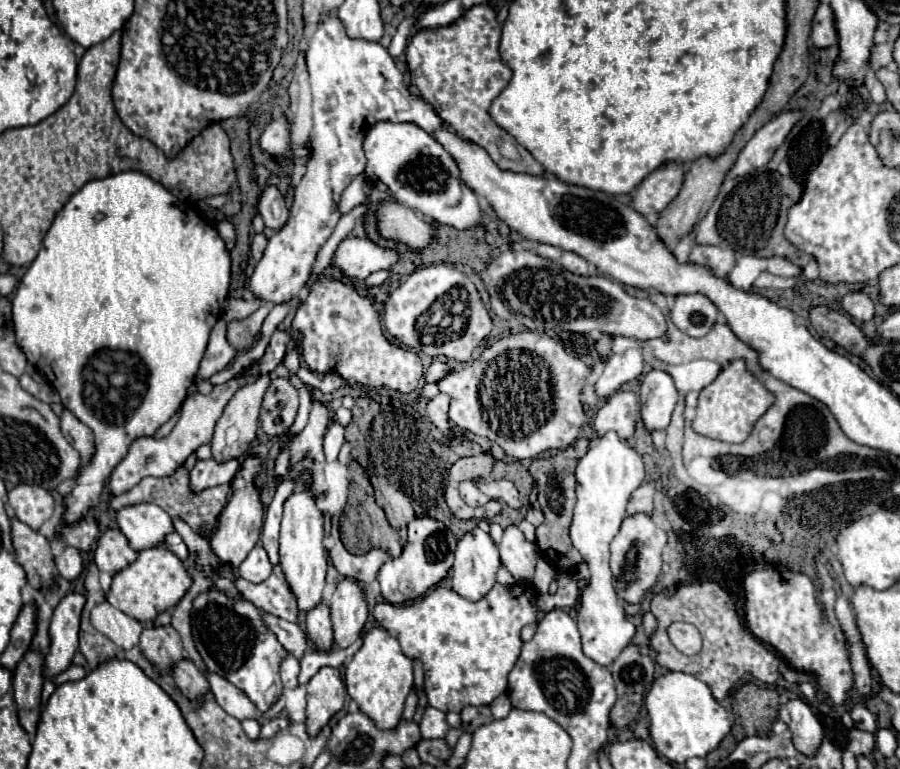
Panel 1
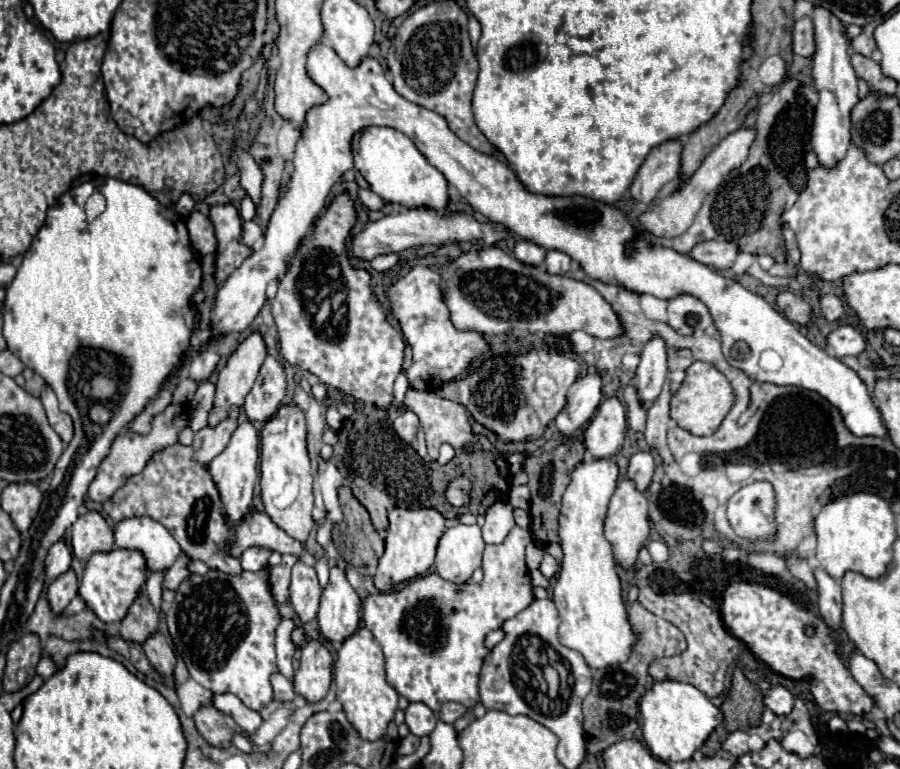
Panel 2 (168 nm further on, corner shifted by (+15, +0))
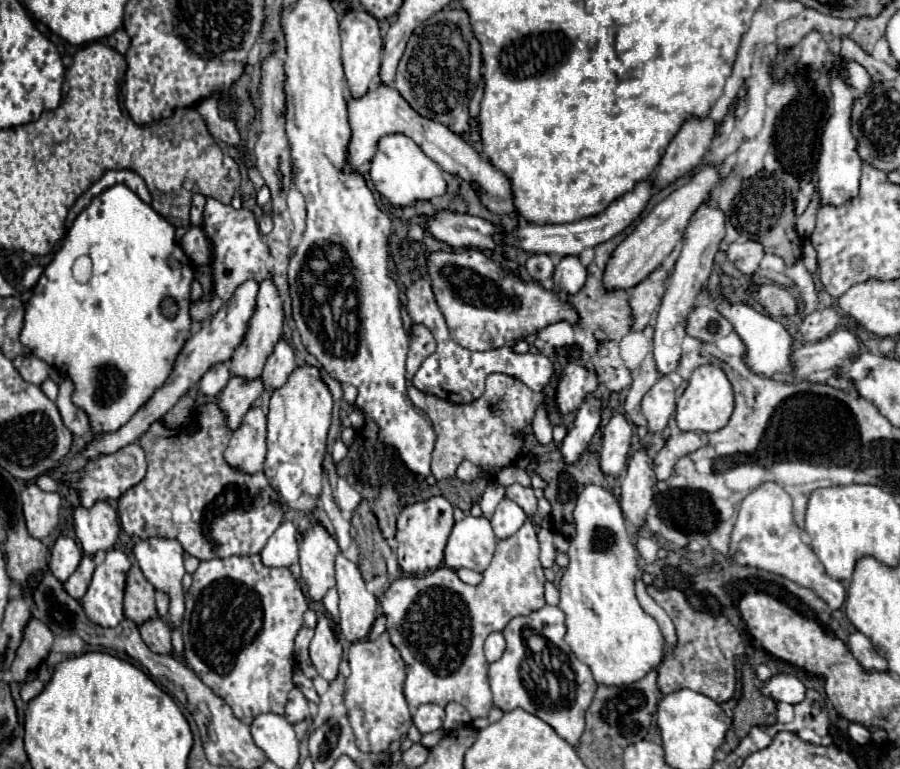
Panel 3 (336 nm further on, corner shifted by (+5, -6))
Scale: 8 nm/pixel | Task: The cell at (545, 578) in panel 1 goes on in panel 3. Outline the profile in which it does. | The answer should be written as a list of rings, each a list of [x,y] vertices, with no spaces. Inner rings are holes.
[[[540,530],[538,532],[538,540],[540,540],[540,562],[544,568],[554,566],[556,560],[556,548],[552,544],[552,530]]]

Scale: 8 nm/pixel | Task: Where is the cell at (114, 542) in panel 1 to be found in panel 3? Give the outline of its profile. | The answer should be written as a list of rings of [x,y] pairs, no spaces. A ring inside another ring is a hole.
[[[94,502],[92,508],[74,508],[74,532],[84,554],[94,556],[98,550],[110,550],[120,534],[116,510],[104,502]]]

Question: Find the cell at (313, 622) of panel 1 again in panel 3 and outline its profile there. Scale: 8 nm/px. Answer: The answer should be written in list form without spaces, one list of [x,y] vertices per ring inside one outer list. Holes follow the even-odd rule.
[[[310,522],[306,530],[302,530],[300,540],[300,568],[302,568],[302,582],[312,600],[322,600],[328,588],[332,588],[334,582],[334,558],[340,552],[338,542],[332,538],[332,534],[318,522]]]

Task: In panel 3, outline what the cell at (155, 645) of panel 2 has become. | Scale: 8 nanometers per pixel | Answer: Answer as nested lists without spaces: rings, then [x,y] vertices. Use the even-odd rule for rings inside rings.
[[[160,618],[146,620],[144,624],[138,626],[138,630],[140,630],[140,636],[150,650],[154,650],[158,654],[170,654],[172,652],[170,626],[166,622],[162,622]]]

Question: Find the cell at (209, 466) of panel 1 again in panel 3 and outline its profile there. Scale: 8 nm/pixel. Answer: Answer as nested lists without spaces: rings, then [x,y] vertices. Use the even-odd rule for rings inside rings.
[[[230,376],[226,388],[220,394],[220,408],[228,412],[228,426],[230,430],[236,430],[240,426],[242,416],[246,410],[256,402],[256,398],[264,392],[262,378],[250,380],[250,384],[242,384],[238,376]]]

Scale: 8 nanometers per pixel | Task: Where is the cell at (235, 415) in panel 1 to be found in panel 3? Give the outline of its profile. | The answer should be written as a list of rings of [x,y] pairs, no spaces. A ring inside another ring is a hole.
[[[266,278],[260,282],[258,288],[258,304],[254,308],[254,316],[250,318],[250,328],[246,328],[246,340],[242,340],[238,352],[234,352],[232,356],[232,374],[244,376],[248,380],[258,378],[262,374],[262,368],[270,352],[274,350],[274,344],[282,336],[282,318],[284,314],[282,314],[282,300],[278,296],[278,288],[270,278]]]

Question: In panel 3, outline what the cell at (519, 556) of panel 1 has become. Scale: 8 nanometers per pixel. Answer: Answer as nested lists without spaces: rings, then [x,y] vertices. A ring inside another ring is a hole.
[[[504,498],[496,506],[496,512],[494,512],[490,522],[492,522],[494,534],[498,538],[508,538],[526,522],[526,514],[524,514],[524,510],[518,504],[514,504],[512,500]]]

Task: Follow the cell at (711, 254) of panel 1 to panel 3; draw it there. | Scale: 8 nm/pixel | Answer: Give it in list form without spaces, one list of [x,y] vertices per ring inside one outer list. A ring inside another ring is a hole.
[[[746,240],[746,242],[732,242],[726,250],[728,260],[742,272],[742,274],[754,274],[758,270],[758,262],[764,256],[762,244],[756,240]]]

